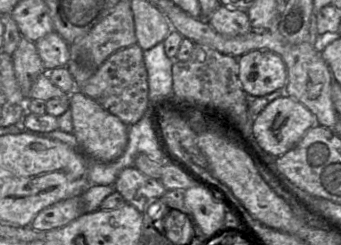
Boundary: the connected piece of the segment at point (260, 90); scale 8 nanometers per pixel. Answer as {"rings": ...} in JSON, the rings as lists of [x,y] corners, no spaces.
{"rings":[[[253,50],[238,58],[239,79],[249,97],[263,97],[277,90],[284,90],[287,84],[287,68],[283,59],[269,50]]]}

